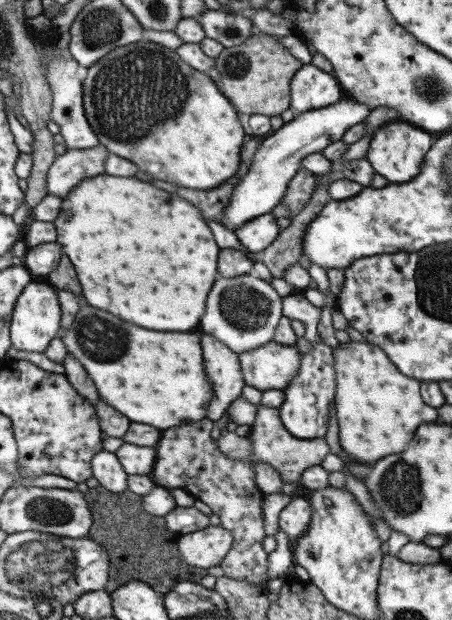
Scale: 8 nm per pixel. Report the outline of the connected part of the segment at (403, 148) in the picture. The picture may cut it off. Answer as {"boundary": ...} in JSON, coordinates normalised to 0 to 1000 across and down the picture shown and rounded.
{"boundary":[[[878,194],[878,200],[865,197],[838,206],[825,216],[816,248],[810,248],[810,252],[825,271],[843,284],[856,284],[861,294],[900,294],[900,290],[914,290],[927,281],[927,268],[940,255],[936,248],[954,239],[954,232],[958,232],[958,226],[954,226],[949,213],[936,213],[934,208],[916,202]]]}

